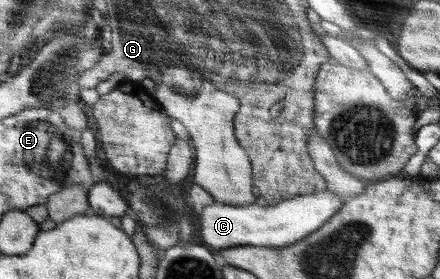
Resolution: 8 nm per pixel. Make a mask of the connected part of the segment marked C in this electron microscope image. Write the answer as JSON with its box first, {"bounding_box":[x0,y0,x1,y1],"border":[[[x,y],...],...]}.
{"bounding_box":[197,190,346,249],"border":[[[329,190],[293,196],[283,199],[278,204],[268,204],[266,207],[255,202],[244,206],[214,202],[199,208],[197,219],[200,222],[200,231],[197,240],[215,249],[227,249],[238,245],[282,247],[314,233],[345,202],[346,200]]]}

